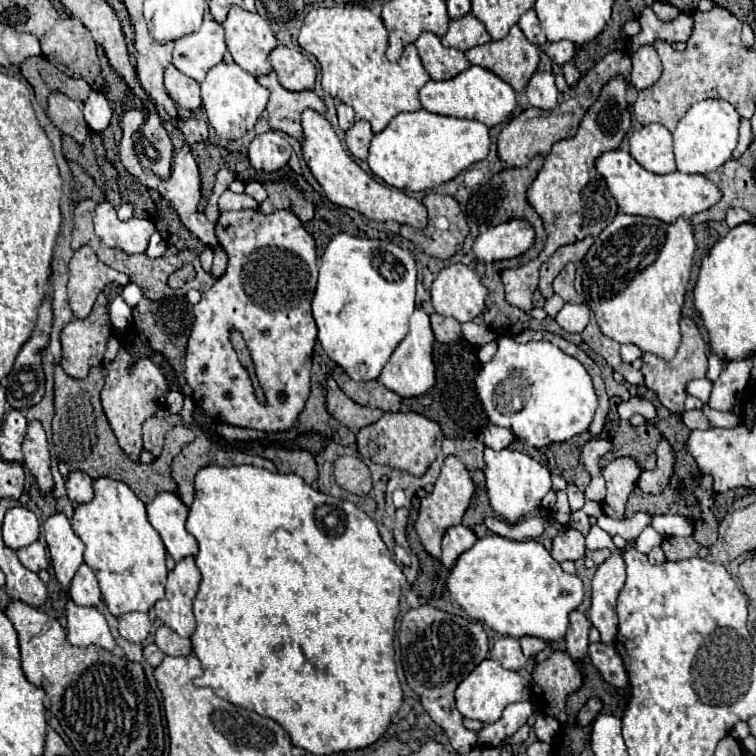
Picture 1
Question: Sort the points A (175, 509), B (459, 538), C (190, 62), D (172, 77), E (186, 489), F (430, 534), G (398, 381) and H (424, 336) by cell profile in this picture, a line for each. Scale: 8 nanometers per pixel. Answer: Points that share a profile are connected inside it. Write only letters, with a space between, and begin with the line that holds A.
A
B
C
D
E
F
G H

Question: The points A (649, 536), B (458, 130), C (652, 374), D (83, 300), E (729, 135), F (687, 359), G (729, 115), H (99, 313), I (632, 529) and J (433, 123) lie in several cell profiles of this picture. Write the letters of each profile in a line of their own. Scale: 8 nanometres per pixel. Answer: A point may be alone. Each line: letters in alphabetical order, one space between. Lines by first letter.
A
B J
C F
D
E G
H
I

